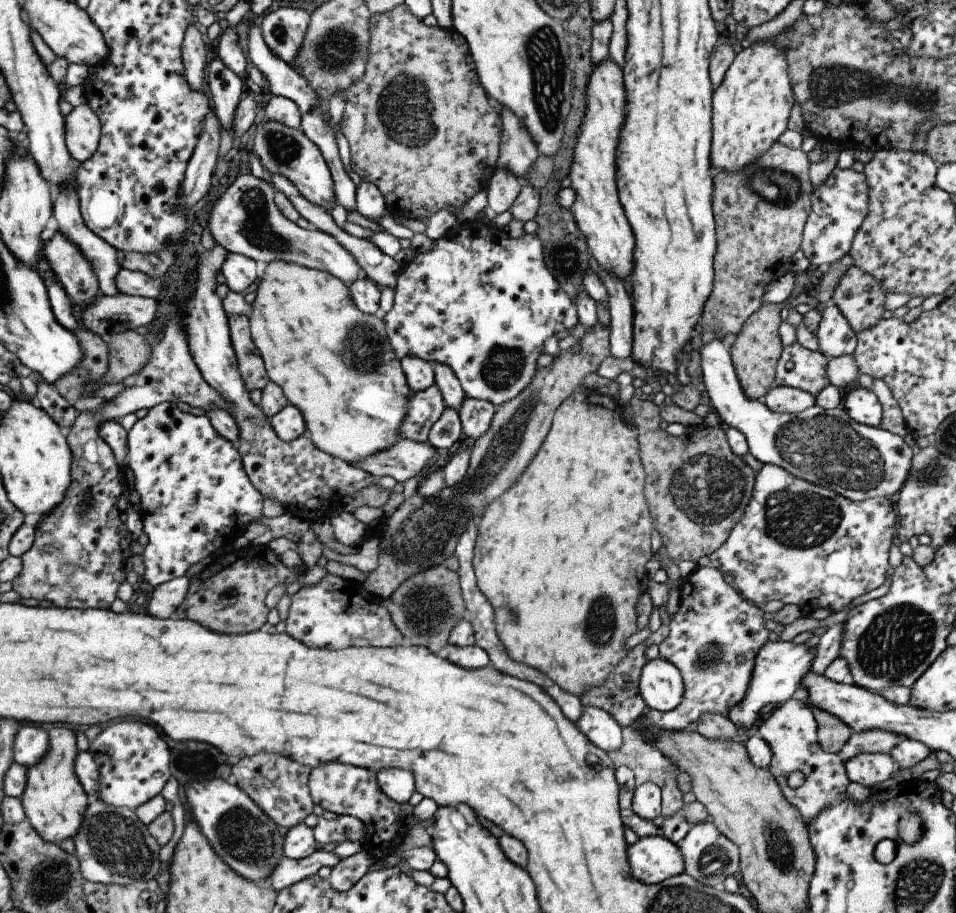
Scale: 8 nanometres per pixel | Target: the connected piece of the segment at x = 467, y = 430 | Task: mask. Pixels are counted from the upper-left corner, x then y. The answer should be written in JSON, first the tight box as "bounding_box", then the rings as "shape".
{"bounding_box":[458,397,498,440],"shape":[[[466,397],[458,409],[464,438],[476,440],[484,434],[490,426],[492,417],[498,406],[488,401]]]}

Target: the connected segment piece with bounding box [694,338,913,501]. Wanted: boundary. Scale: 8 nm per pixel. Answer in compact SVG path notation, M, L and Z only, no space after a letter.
M697 338L694 346L701 354L700 376L710 397L712 410L717 413L724 427L734 427L742 431L746 437L749 452L754 458L764 464L781 466L795 477L828 487L851 501L892 496L903 489L912 466L913 446L909 438L903 438L880 427L860 424L842 406L825 409L815 404L796 414L770 410L762 400L751 399L745 395L731 359L730 347L726 343L715 338L703 345Z

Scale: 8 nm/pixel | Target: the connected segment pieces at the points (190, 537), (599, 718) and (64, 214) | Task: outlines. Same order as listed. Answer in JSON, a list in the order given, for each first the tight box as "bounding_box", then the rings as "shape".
[{"bounding_box":[126,401,264,588],"shape":[[[162,401],[160,404],[149,409],[146,417],[138,419],[132,429],[127,432],[126,442],[127,466],[132,469],[134,474],[134,489],[137,490],[141,498],[139,511],[143,517],[143,532],[145,532],[146,536],[149,538],[149,542],[145,546],[142,554],[145,572],[141,578],[148,586],[154,588],[173,578],[184,576],[185,572],[192,564],[196,564],[196,562],[200,562],[200,560],[204,560],[204,558],[208,558],[208,556],[214,557],[217,550],[223,550],[225,553],[230,552],[230,550],[233,550],[234,540],[244,534],[247,526],[254,521],[260,521],[259,518],[262,514],[262,502],[264,499],[261,492],[250,482],[244,470],[239,450],[229,440],[226,440],[216,432],[216,429],[212,426],[211,420],[207,416],[197,417],[191,413],[184,413],[180,411],[176,403]]]},{"bounding_box":[576,707,622,752],"shape":[[[584,707],[576,726],[590,742],[606,752],[616,750],[622,744],[622,727],[605,710]]]},{"bounding_box":[52,182,121,295],"shape":[[[66,182],[66,185],[63,186],[61,191],[55,191],[55,193],[53,193],[52,220],[52,223],[55,224],[56,228],[76,246],[79,246],[80,250],[84,253],[84,256],[91,262],[99,280],[100,292],[107,295],[120,293],[115,285],[115,278],[121,269],[121,266],[116,259],[117,250],[113,246],[110,246],[105,240],[102,240],[97,234],[94,234],[86,226],[79,209],[79,196],[75,185],[68,185],[68,182]]]}]

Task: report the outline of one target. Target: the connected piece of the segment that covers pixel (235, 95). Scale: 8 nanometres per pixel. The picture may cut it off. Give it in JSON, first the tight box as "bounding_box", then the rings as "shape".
{"bounding_box":[208,57,244,129],"shape":[[[215,57],[208,64],[208,88],[214,100],[212,112],[216,114],[222,128],[231,129],[236,107],[239,105],[244,80],[234,71],[226,68],[220,57]]]}

